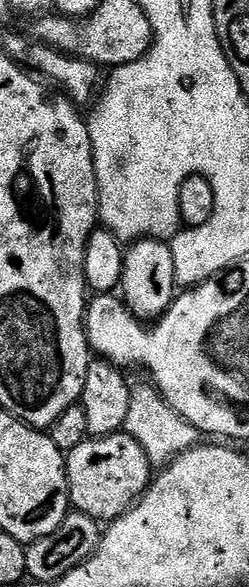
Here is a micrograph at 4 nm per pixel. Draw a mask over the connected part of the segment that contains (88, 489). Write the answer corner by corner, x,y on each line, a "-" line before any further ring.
126,432
108,437
92,437
66,455
68,500
71,508
95,519
111,523
128,512
148,491
154,476
154,466
146,459
146,451

